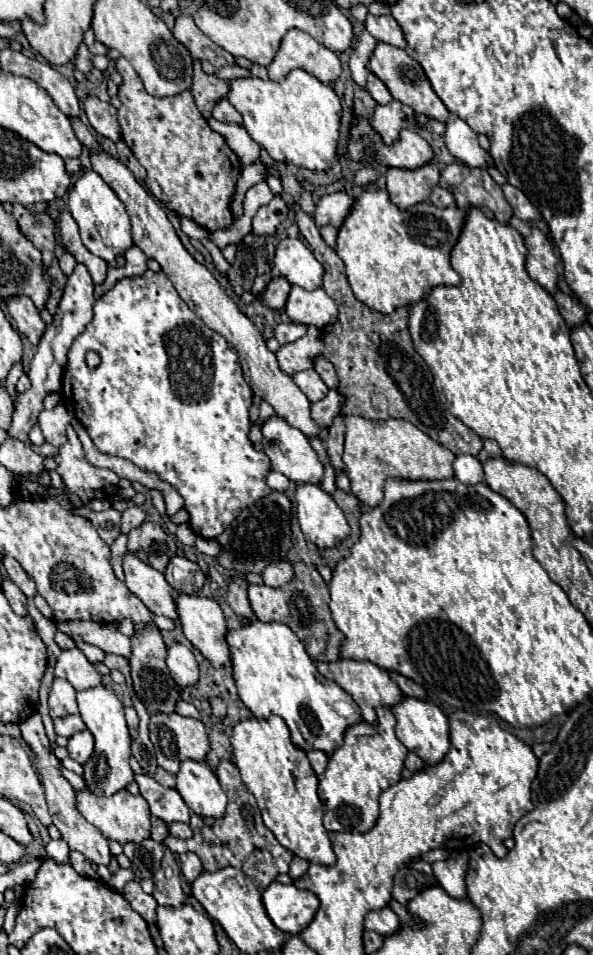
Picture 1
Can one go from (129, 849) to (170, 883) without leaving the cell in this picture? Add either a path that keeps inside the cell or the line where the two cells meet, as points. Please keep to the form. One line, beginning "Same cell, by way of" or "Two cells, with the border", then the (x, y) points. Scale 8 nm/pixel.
Two cells, with the border (152, 878), (154, 877), (154, 874), (156, 874), (156, 872), (158, 872), (158, 870), (160, 870), (161, 868), (166, 847)

